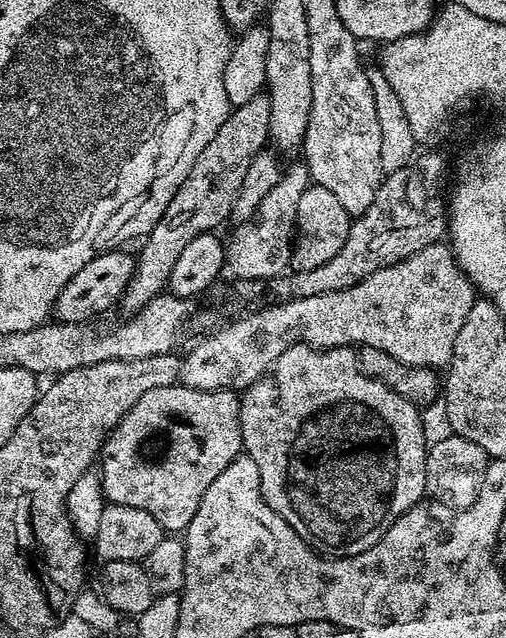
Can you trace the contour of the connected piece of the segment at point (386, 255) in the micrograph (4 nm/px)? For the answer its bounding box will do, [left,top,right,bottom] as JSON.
[267,152,447,301]

